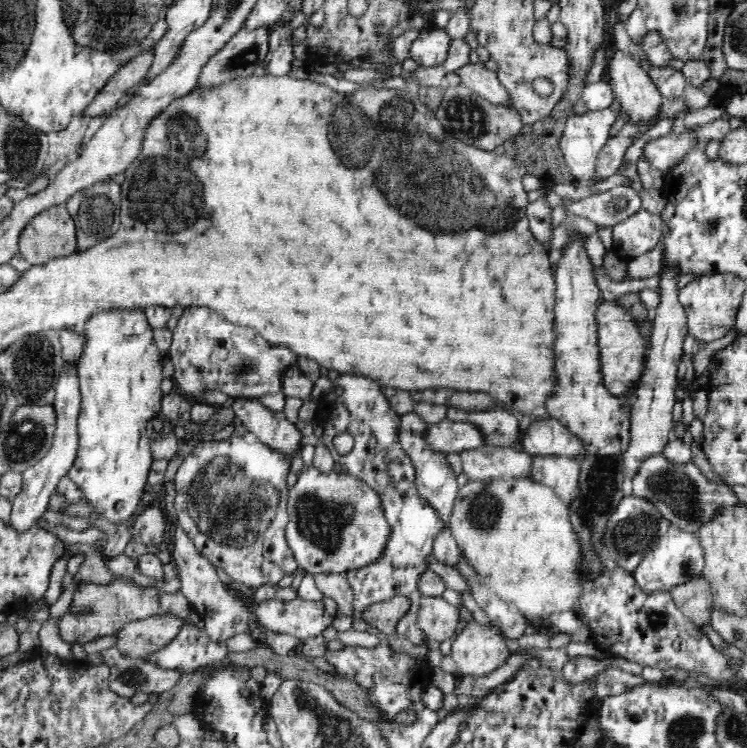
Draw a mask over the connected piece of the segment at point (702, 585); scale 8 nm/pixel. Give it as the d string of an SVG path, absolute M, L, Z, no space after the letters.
M703 576L674 587L669 592L676 606L694 626L710 624L714 607L713 592L710 583Z

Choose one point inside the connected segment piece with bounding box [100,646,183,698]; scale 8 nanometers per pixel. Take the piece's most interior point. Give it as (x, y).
(127, 674)

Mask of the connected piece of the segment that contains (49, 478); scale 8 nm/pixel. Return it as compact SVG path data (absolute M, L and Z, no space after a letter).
M64 368L60 372L60 378L55 385L55 399L51 404L56 412L56 428L50 450L46 456L38 463L34 463L30 468L22 472L22 488L20 494L10 498L11 516L10 525L16 531L23 531L30 528L30 525L36 524L36 520L42 517L48 510L48 500L56 491L61 478L70 472L70 467L76 460L79 437L77 430L77 421L81 408L81 394L79 391L79 380L77 371L73 368Z

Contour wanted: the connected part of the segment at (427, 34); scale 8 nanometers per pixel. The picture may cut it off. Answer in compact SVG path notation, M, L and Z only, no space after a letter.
M444 29L425 30L410 44L410 58L421 68L440 66L446 60L450 43Z

